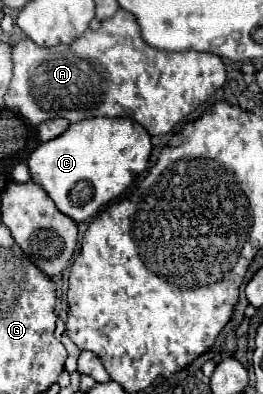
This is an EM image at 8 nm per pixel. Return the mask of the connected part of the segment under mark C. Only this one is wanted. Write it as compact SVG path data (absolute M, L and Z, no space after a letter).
M82 119L72 123L60 137L38 145L28 157L28 169L32 181L48 193L56 207L82 223L132 185L134 177L148 167L150 151L150 135L132 119Z

